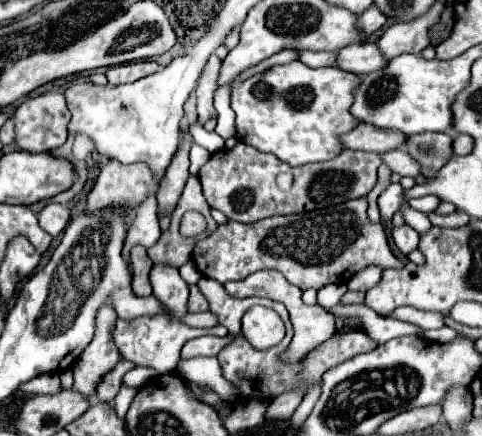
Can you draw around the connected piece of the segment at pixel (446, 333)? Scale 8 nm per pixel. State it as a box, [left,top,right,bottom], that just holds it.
[421,326,459,344]

